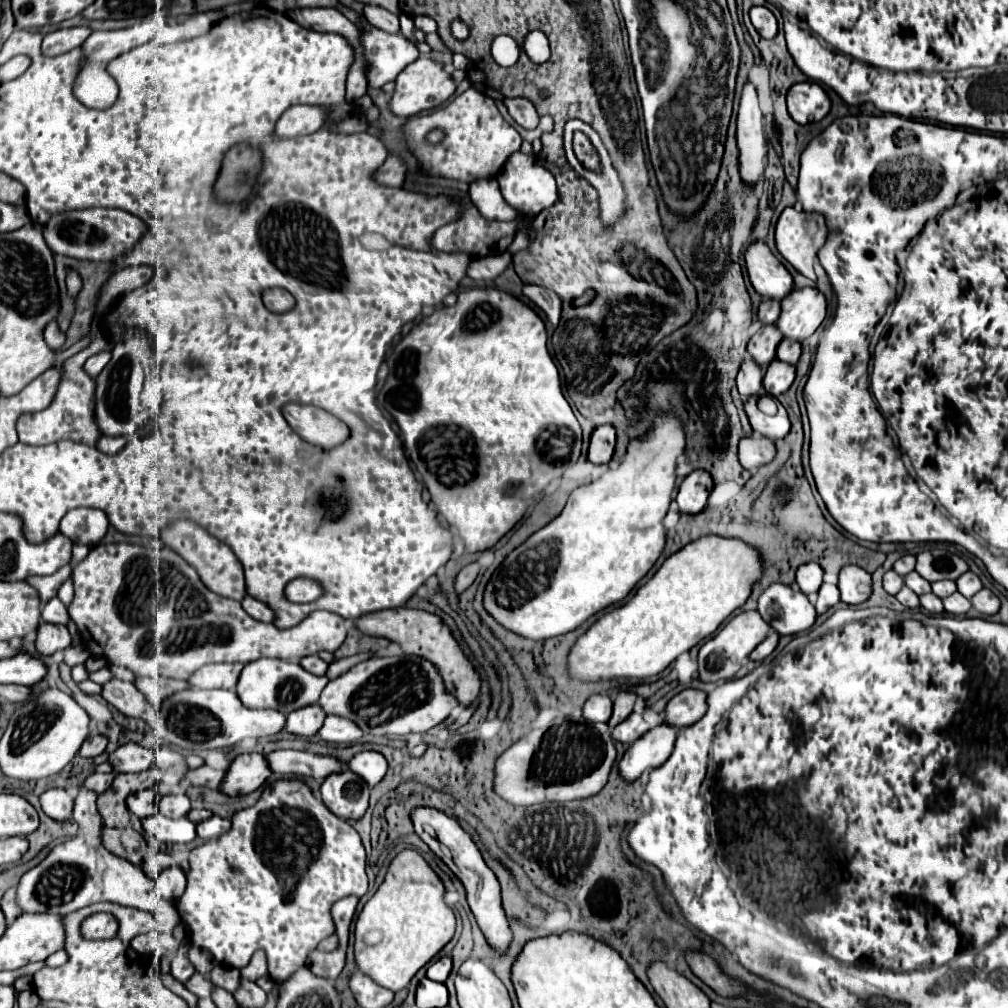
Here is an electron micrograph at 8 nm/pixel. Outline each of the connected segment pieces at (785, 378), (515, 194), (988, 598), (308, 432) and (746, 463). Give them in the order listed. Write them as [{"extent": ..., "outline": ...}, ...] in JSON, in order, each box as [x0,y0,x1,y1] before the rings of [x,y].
[{"extent":[764,361,794,397],"outline":[[[774,361],[768,365],[766,369],[766,375],[764,375],[764,389],[766,393],[770,393],[772,397],[778,397],[780,393],[788,391],[788,387],[792,385],[794,381],[794,365],[786,365],[782,361]]]},{"extent":[498,151,558,217],"outline":[[[520,151],[510,155],[510,159],[504,163],[504,167],[498,173],[498,183],[502,189],[502,197],[512,207],[522,209],[528,217],[538,215],[542,209],[554,205],[554,201],[558,199],[558,189],[556,189],[556,181],[552,177],[552,173],[548,169],[544,169],[542,165],[538,165],[532,155],[524,155]]]},{"extent":[972,589,1000,615],"outline":[[[982,589],[980,593],[976,593],[972,599],[974,609],[978,609],[984,615],[994,615],[1000,609],[1000,599],[990,591],[990,589]]]},{"extent":[284,403,350,449],"outline":[[[290,403],[284,407],[284,417],[304,441],[322,449],[334,449],[350,437],[346,423],[314,405]]]},{"extent":[738,435,776,473],"outline":[[[750,435],[750,437],[742,437],[742,441],[738,443],[738,459],[740,465],[744,469],[748,469],[750,473],[756,473],[756,469],[764,463],[770,463],[776,455],[776,447],[774,441],[770,441],[768,437],[762,435]]]}]

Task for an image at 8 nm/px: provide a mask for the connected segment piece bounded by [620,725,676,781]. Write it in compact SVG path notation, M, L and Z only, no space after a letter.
M658 725L642 735L620 761L620 773L626 781L638 779L648 767L660 767L672 753L676 741L676 729L670 725Z

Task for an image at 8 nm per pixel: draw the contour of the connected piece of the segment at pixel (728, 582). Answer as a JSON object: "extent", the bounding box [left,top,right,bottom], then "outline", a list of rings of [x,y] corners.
{"extent":[568,535,762,681],"outline":[[[706,535],[694,543],[688,543],[674,555],[670,555],[662,567],[654,573],[654,577],[642,585],[636,595],[626,601],[622,607],[616,607],[604,613],[572,647],[568,655],[570,675],[582,681],[598,681],[598,679],[614,679],[614,677],[652,677],[664,671],[678,655],[690,651],[702,639],[710,637],[722,621],[738,607],[746,603],[752,593],[752,587],[762,577],[762,553],[752,545],[720,537]]]}

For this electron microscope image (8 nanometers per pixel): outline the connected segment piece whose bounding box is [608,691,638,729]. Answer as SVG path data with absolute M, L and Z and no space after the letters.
M620 691L616 695L616 699L614 699L614 713L612 713L610 721L608 721L610 729L614 729L618 723L622 723L632 713L636 699L638 699L638 695L634 691Z

